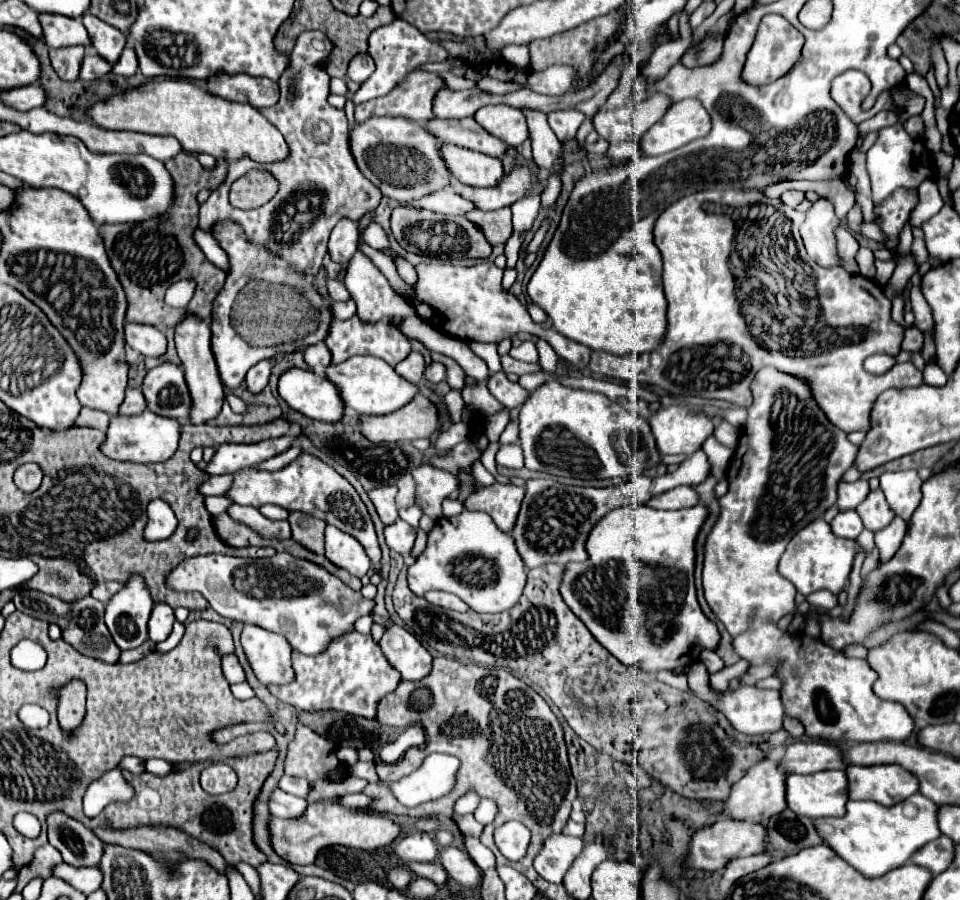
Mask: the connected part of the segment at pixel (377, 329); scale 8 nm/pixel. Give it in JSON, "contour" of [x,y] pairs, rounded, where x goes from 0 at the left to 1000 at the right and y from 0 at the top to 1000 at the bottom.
{"contour":[[[367,352],[363,357],[348,357],[342,370],[342,377],[338,379],[342,383],[342,388],[346,390],[346,401],[348,403],[356,403],[369,394],[390,394],[400,399],[404,406],[415,406],[419,399],[425,397],[427,392],[427,381],[425,377],[408,361],[404,361],[402,357],[396,357],[392,361],[381,361],[375,359],[373,352]]]}

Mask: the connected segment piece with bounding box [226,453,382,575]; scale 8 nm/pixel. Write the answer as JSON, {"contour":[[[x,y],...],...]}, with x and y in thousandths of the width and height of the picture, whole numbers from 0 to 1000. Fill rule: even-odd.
{"contour":[[[313,503],[300,519],[285,523],[285,526],[279,526],[275,521],[250,521],[248,526],[244,526],[244,534],[242,534],[240,543],[235,546],[235,552],[250,561],[273,563],[277,559],[283,559],[283,561],[292,561],[300,568],[317,568],[321,572],[338,577],[344,583],[350,583],[352,588],[356,588],[358,592],[367,594],[369,599],[375,601],[381,617],[385,619],[390,637],[398,639],[394,599],[392,599],[390,583],[388,583],[388,577],[385,577],[379,559],[375,557],[369,541],[356,528],[352,528],[346,519],[342,519],[340,514],[335,514],[329,508],[325,508],[321,503]]]}

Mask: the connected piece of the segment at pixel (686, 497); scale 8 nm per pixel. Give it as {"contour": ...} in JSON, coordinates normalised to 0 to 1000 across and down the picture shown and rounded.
{"contour":[[[706,540],[679,552],[673,561],[681,566],[713,566],[713,563],[723,563],[725,559],[727,559],[727,550],[720,540]]]}

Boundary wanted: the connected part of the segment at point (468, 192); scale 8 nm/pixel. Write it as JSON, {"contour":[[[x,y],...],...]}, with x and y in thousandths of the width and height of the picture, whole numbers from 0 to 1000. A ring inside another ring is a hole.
{"contour":[[[535,186],[531,192],[527,192],[519,206],[508,210],[494,210],[488,206],[481,206],[479,201],[471,199],[469,208],[473,214],[481,217],[490,226],[494,226],[502,234],[517,234],[523,230],[533,230],[538,223],[552,219],[552,217],[565,217],[567,206],[563,199],[554,192],[552,186]]]}

